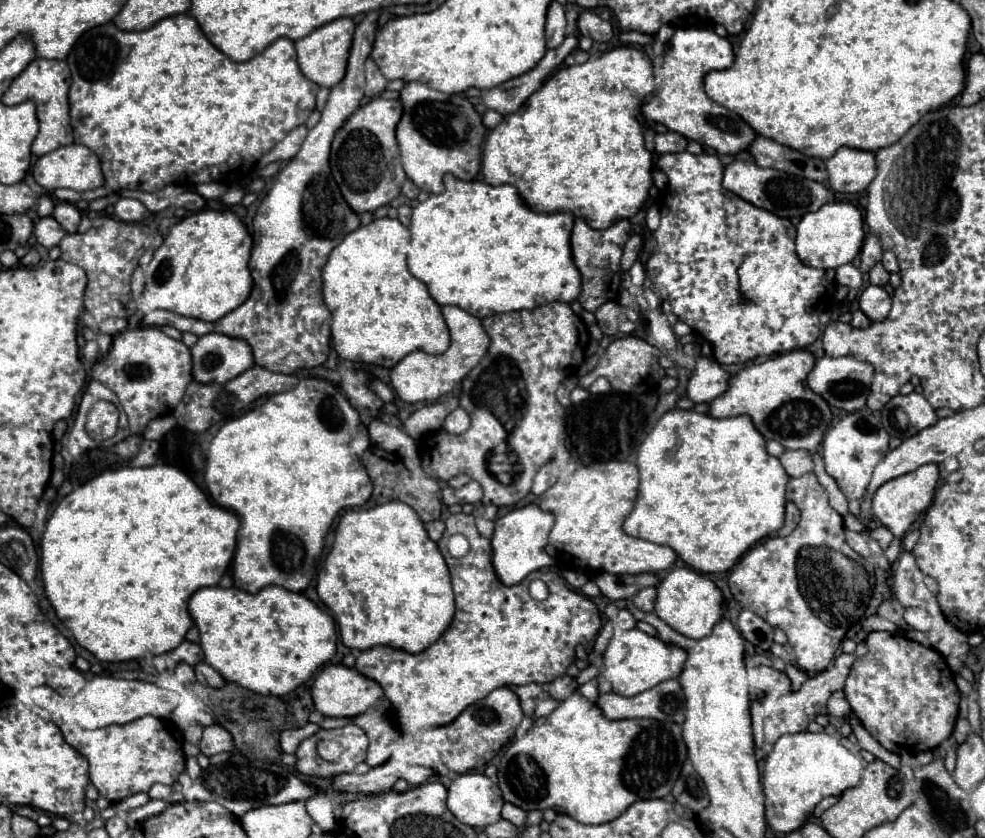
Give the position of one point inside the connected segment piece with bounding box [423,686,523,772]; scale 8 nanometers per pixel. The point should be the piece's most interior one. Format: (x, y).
(475, 737)

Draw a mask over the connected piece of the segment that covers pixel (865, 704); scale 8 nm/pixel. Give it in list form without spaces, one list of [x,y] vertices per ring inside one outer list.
[[[887,632],[869,634],[867,646],[867,656],[855,660],[843,686],[849,710],[891,752],[911,752],[915,756],[939,746],[953,734],[959,714],[959,690],[939,652]]]

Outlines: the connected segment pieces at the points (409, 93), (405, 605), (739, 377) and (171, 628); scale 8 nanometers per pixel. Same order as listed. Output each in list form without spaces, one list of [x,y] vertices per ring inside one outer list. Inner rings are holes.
[[[405,82],[403,88],[399,90],[399,104],[401,104],[401,118],[395,126],[395,136],[405,176],[427,192],[441,192],[441,178],[447,172],[465,182],[473,180],[475,174],[479,172],[479,144],[481,144],[479,130],[475,124],[479,122],[475,118],[477,110],[473,108],[473,104],[463,94],[443,94],[435,88],[429,88],[423,82]]]
[[[399,500],[367,510],[349,510],[341,516],[323,572],[317,578],[317,596],[335,612],[343,644],[357,650],[391,646],[409,654],[419,654],[439,638],[455,610],[447,566],[435,542],[427,538],[415,510]],[[351,596],[359,596],[361,602],[357,604]]]
[[[791,350],[771,356],[757,364],[747,364],[729,376],[727,390],[709,402],[711,418],[729,418],[743,414],[751,420],[753,428],[765,438],[775,440],[783,448],[801,448],[815,452],[827,426],[831,422],[829,406],[823,398],[805,386],[805,376],[813,366],[813,356],[805,350]]]
[[[153,466],[153,468],[119,468],[107,470],[87,482],[78,486],[71,493],[62,498],[53,514],[49,516],[41,540],[41,560],[39,570],[43,578],[43,590],[47,600],[51,602],[57,618],[71,630],[77,644],[89,650],[101,662],[127,662],[135,658],[143,658],[149,652],[167,652],[173,650],[185,636],[185,632],[193,626],[193,620],[187,612],[189,596],[201,586],[218,585],[221,577],[232,564],[235,548],[237,546],[237,532],[239,520],[223,508],[217,508],[207,502],[207,496],[193,484],[193,480],[173,466]]]

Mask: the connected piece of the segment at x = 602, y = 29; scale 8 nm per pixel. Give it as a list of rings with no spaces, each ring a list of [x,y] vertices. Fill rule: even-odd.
[[[586,10],[580,14],[577,28],[581,36],[588,36],[599,43],[609,42],[614,35],[610,22],[601,19],[593,10]]]

